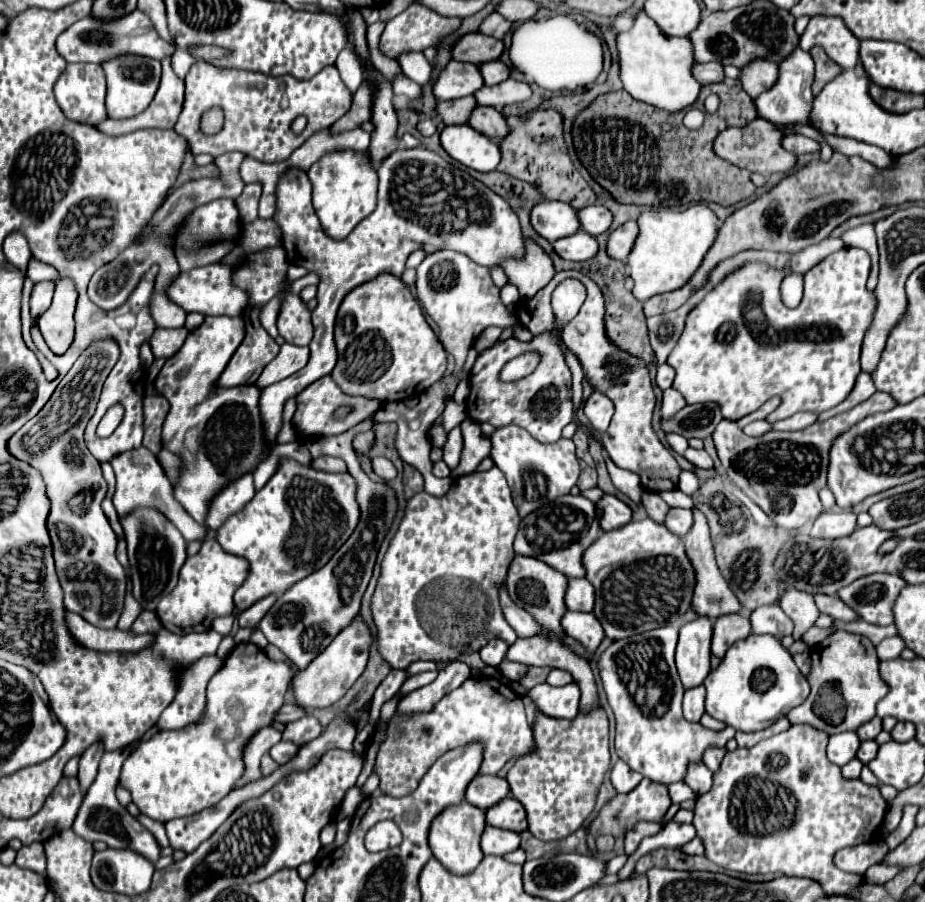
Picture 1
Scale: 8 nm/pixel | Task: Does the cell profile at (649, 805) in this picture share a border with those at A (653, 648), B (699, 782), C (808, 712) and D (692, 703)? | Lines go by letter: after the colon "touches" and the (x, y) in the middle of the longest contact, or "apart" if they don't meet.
A: touches (655, 780)
B: apart
C: apart
D: apart

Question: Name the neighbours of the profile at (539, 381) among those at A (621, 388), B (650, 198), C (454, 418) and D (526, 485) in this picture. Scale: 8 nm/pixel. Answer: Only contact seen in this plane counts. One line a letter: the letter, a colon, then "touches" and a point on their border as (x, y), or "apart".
A: touches (551, 331)
B: apart
C: touches (466, 409)
D: touches (529, 433)

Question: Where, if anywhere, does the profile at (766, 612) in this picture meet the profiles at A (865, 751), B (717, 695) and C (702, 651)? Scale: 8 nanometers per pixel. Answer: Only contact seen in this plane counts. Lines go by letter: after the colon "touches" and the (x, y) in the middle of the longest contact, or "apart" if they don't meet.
A: apart
B: touches (766, 634)
C: apart

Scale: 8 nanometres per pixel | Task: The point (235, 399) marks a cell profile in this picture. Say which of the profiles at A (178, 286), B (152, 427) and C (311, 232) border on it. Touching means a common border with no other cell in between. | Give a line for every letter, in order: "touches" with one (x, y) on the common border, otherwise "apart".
A: touches (224, 314)
B: touches (164, 417)
C: touches (261, 423)

